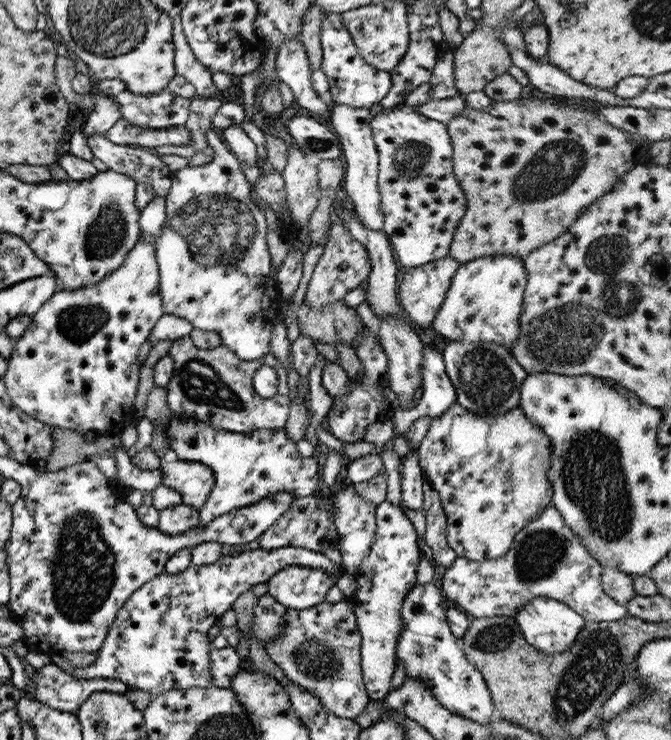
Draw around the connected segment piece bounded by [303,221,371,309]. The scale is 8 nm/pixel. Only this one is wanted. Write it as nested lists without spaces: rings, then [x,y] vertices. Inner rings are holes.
[[[332,222],[327,239],[322,242],[323,253],[318,258],[309,283],[305,290],[303,301],[311,305],[311,309],[321,309],[327,303],[343,299],[347,291],[358,287],[363,279],[367,279],[371,272],[371,261],[367,257],[367,250],[356,240],[351,238],[347,228],[339,222]]]

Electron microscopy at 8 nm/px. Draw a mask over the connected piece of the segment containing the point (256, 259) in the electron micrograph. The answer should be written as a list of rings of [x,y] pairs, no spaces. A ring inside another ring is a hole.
[[[207,128],[205,139],[207,145],[213,148],[213,156],[207,164],[194,167],[183,167],[177,170],[171,179],[170,187],[165,195],[165,221],[159,235],[155,237],[155,260],[158,266],[158,288],[161,296],[161,306],[165,314],[187,320],[192,328],[216,332],[220,336],[221,345],[231,350],[239,360],[249,362],[260,359],[269,353],[271,329],[279,322],[279,296],[276,280],[272,272],[271,258],[265,242],[266,218],[264,211],[253,200],[250,184],[247,182],[236,156],[228,151],[215,130]]]

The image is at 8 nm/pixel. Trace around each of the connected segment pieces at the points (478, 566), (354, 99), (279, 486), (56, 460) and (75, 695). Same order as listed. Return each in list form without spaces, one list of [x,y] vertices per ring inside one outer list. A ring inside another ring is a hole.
[[[550,506],[542,514],[515,533],[512,544],[500,558],[471,561],[470,559],[456,557],[447,567],[441,578],[436,582],[443,598],[447,603],[459,607],[470,618],[490,618],[493,616],[507,616],[514,620],[514,613],[529,599],[533,597],[547,597],[562,602],[574,610],[584,621],[612,622],[619,621],[627,616],[626,606],[613,602],[601,588],[599,565],[582,546],[579,536],[566,528],[559,512]]]
[[[327,12],[324,14],[326,16],[320,27],[322,62],[319,68],[328,83],[326,99],[330,104],[339,103],[356,109],[368,109],[387,94],[391,85],[389,74],[373,69],[362,60],[353,45],[349,32],[344,28],[339,14]]]
[[[169,418],[167,426],[167,438],[169,438],[169,448],[176,453],[177,459],[193,461],[203,466],[207,466],[214,482],[211,491],[202,502],[198,511],[198,525],[204,526],[207,522],[213,521],[227,512],[254,504],[263,498],[275,495],[277,492],[289,492],[296,497],[307,497],[322,490],[320,479],[320,458],[312,455],[301,457],[295,449],[295,443],[287,437],[285,429],[257,429],[246,433],[227,432],[227,430],[217,430],[213,426],[207,426],[203,422],[195,420],[181,420]]]
[[[51,428],[53,448],[45,458],[43,469],[56,471],[66,466],[82,462],[91,455],[111,451],[115,445],[120,445],[119,436],[113,434],[98,434],[93,442],[86,442],[83,434],[71,429]]]
[[[52,662],[35,670],[29,695],[53,710],[73,713],[95,691],[126,692],[127,685],[119,679],[96,678],[83,680],[61,670]]]

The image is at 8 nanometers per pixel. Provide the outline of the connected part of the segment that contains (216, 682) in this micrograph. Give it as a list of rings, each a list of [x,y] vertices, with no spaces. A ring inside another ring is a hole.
[[[230,645],[223,648],[211,648],[209,651],[211,656],[211,684],[217,688],[228,688],[231,682],[231,676],[235,676],[235,672],[240,668],[237,651]]]

